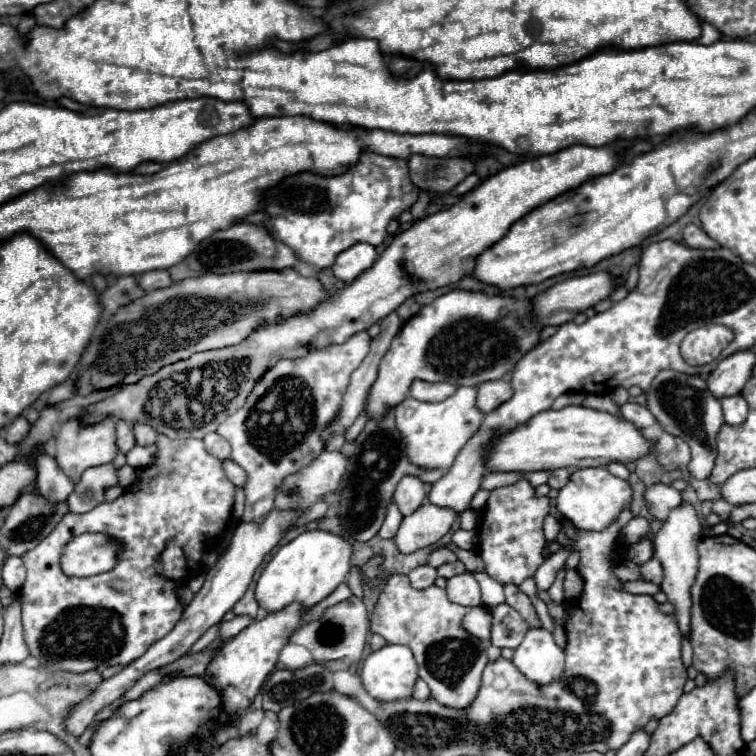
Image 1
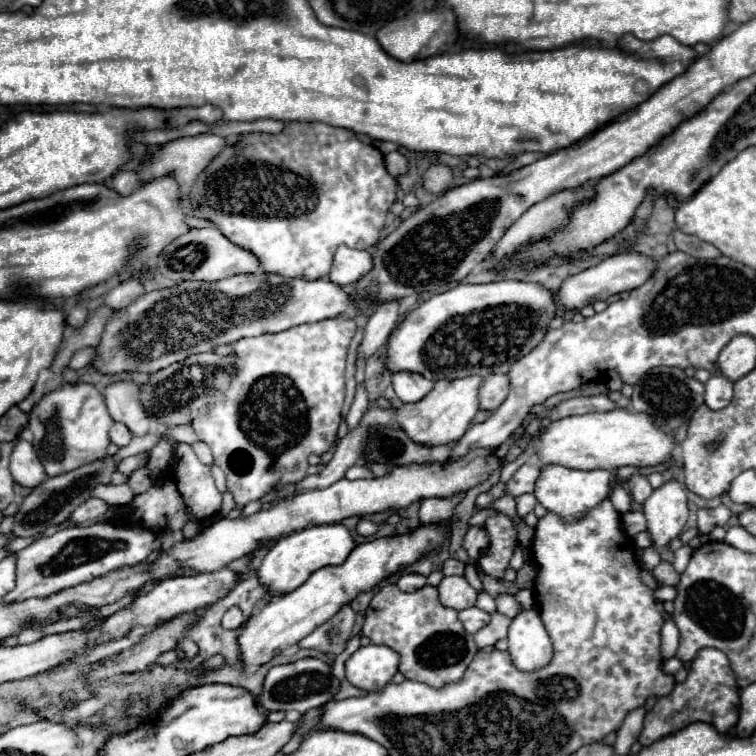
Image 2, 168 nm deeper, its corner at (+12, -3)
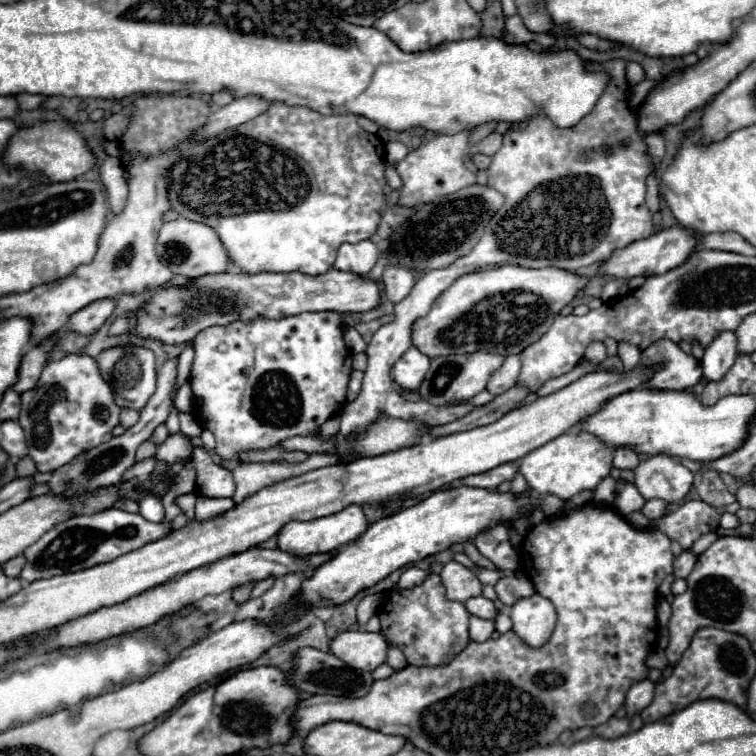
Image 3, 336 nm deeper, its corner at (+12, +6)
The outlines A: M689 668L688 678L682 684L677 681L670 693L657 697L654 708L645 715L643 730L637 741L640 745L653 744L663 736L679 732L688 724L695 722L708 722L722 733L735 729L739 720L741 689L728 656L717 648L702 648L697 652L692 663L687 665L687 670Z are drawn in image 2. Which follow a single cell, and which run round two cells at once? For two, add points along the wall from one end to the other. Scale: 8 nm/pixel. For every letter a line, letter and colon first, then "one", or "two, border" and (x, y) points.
A: one

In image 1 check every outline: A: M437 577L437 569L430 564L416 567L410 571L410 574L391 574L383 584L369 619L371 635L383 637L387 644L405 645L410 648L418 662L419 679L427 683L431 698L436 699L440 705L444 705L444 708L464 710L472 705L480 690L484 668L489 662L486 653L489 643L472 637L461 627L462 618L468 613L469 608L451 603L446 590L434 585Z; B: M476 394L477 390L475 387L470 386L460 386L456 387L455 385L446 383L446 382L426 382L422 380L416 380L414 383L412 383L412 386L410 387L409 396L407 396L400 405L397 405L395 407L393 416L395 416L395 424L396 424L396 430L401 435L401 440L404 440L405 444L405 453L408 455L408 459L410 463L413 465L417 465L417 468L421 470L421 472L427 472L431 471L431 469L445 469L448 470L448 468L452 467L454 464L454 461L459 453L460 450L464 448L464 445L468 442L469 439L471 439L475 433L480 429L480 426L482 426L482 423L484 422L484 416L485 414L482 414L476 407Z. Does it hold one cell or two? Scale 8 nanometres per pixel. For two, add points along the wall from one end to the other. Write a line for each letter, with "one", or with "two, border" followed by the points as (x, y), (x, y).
A: two, border (408, 574), (409, 582), (415, 588), (421, 589), (433, 584)
B: two, border (457, 388), (450, 396), (437, 401), (418, 400), (409, 396)

